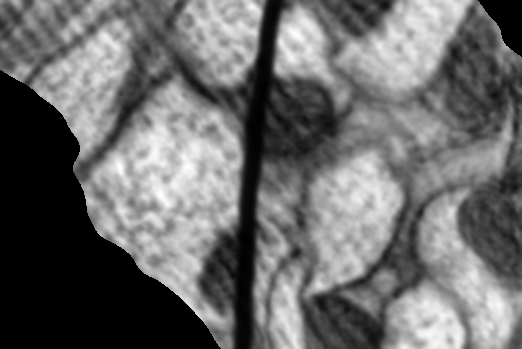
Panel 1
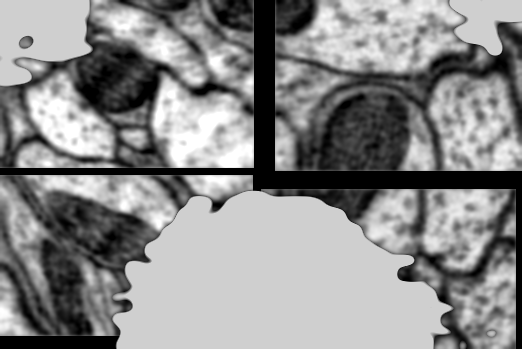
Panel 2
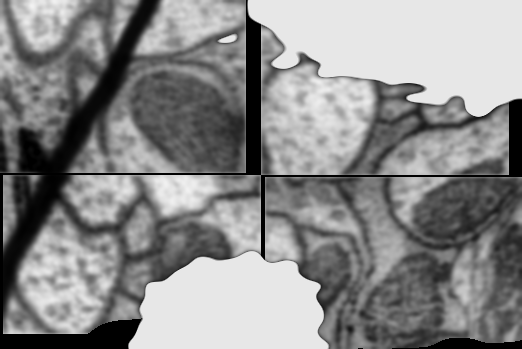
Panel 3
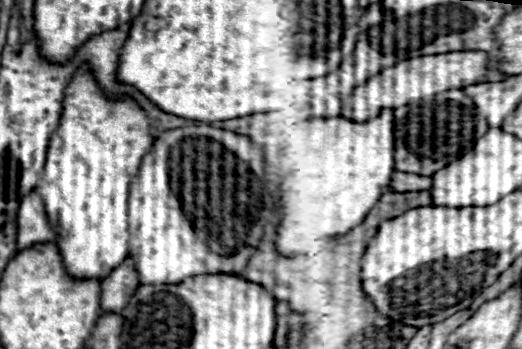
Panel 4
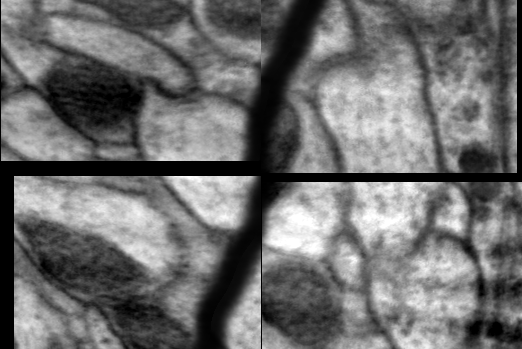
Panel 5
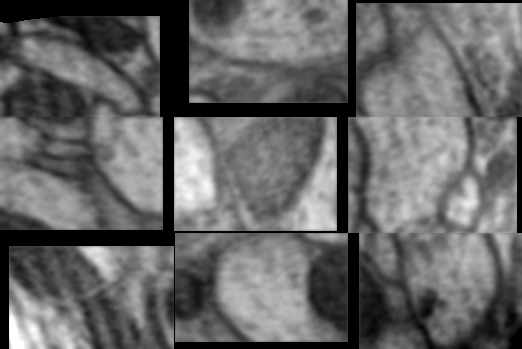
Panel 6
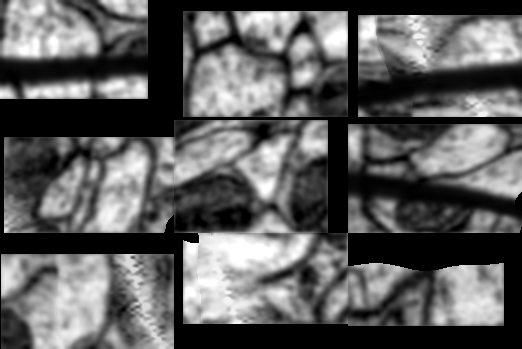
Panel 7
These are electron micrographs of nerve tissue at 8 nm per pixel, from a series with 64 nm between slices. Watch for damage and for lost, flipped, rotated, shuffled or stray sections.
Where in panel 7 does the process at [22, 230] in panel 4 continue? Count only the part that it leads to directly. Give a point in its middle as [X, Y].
[212, 24]

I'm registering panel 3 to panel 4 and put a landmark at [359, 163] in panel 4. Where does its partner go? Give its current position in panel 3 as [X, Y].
[344, 94]

